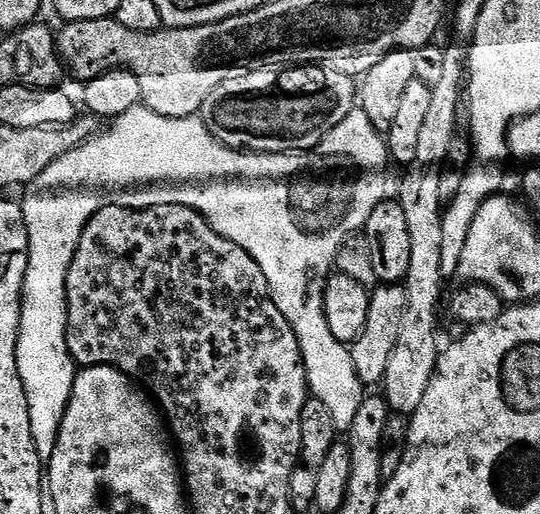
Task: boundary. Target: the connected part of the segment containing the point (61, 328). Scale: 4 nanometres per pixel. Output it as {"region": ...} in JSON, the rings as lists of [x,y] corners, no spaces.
{"region":[[[142,105],[129,109],[129,113],[121,113],[110,124],[108,129],[100,130],[98,135],[93,136],[87,143],[82,143],[77,149],[65,153],[41,177],[37,177],[32,183],[28,183],[22,192],[21,202],[25,213],[25,225],[29,233],[29,265],[25,273],[25,285],[23,286],[23,308],[21,309],[21,325],[19,326],[19,340],[17,341],[17,369],[21,373],[21,385],[25,385],[25,397],[29,401],[29,425],[33,433],[33,445],[37,449],[40,459],[46,461],[53,457],[53,449],[57,445],[57,437],[61,429],[61,421],[67,412],[67,406],[73,393],[75,376],[77,374],[77,364],[71,358],[67,348],[67,270],[73,261],[73,253],[77,253],[77,245],[81,241],[81,233],[85,229],[88,219],[99,210],[100,207],[108,206],[109,200],[116,207],[182,207],[191,213],[198,213],[215,232],[245,249],[257,265],[261,265],[261,273],[265,273],[267,287],[271,290],[271,300],[281,309],[285,321],[293,329],[293,333],[300,343],[300,351],[303,354],[304,369],[307,370],[307,385],[310,394],[317,400],[322,401],[329,409],[335,422],[336,432],[350,432],[353,425],[353,417],[357,417],[357,409],[363,404],[365,398],[365,385],[357,377],[357,369],[353,365],[353,357],[348,344],[337,341],[329,329],[329,321],[325,321],[325,309],[323,308],[323,288],[327,285],[329,272],[332,270],[335,254],[339,252],[341,245],[349,235],[362,232],[363,227],[369,221],[369,213],[377,209],[377,205],[383,202],[385,192],[383,192],[383,178],[387,175],[387,163],[389,164],[389,152],[387,140],[365,117],[365,113],[358,109],[351,111],[341,125],[337,125],[324,137],[311,151],[297,151],[285,155],[264,155],[262,153],[244,153],[234,151],[231,147],[226,147],[209,129],[203,124],[202,119],[192,117],[189,119],[170,119],[161,117],[157,113],[150,111],[148,107]]]}

